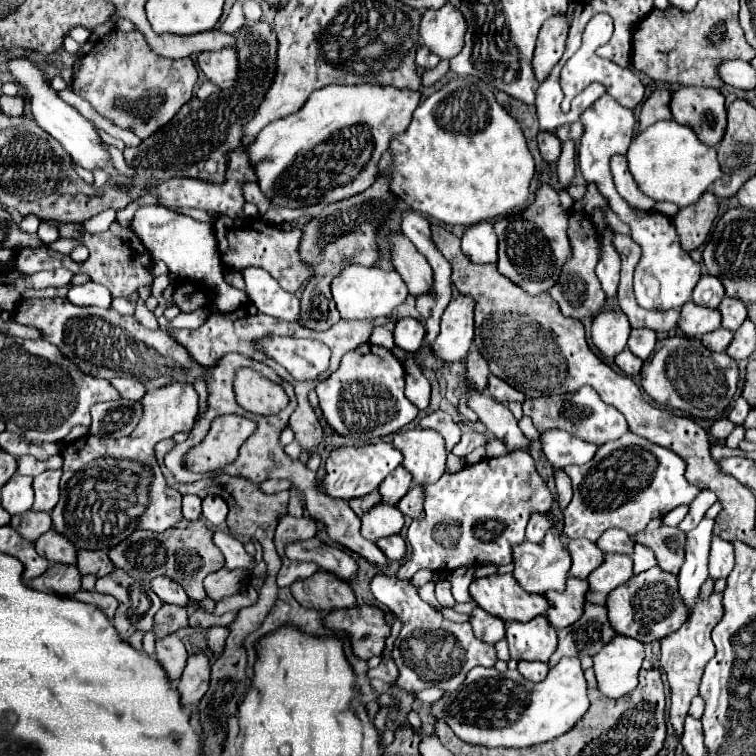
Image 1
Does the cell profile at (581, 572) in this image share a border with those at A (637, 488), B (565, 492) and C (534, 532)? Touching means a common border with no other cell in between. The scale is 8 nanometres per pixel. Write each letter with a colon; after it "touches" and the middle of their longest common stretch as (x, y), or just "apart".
A: touches (581, 537)
B: apart
C: apart

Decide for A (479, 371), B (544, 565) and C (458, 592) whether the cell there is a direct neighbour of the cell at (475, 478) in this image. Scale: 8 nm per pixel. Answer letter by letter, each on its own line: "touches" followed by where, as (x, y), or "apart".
A: apart
B: touches (513, 547)
C: touches (459, 567)

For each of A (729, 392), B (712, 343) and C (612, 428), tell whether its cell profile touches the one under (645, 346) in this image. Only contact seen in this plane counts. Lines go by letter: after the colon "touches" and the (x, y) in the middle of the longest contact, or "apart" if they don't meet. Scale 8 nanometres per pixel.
A: touches (652, 352)
B: apart
C: apart

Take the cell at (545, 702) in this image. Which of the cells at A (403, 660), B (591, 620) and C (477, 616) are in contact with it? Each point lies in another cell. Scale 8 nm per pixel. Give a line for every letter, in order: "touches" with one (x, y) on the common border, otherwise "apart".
A: touches (466, 674)
B: touches (565, 656)
C: apart

